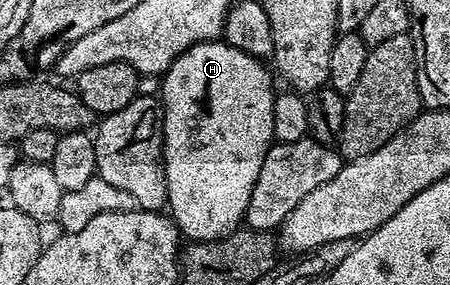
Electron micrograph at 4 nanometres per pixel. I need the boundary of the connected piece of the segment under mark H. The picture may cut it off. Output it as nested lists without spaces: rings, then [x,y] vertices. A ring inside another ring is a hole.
[[[225,40],[213,42],[197,42],[185,50],[168,69],[161,75],[162,94],[162,160],[166,164],[166,196],[168,199],[168,214],[174,219],[174,225],[178,227],[181,237],[190,242],[219,242],[233,234],[243,225],[248,200],[252,196],[252,188],[256,184],[256,176],[260,176],[260,168],[264,164],[264,156],[270,151],[274,142],[272,132],[272,110],[274,108],[274,95],[276,87],[270,79],[270,74],[265,70],[263,63],[257,58],[240,52],[240,48],[229,46]]]

